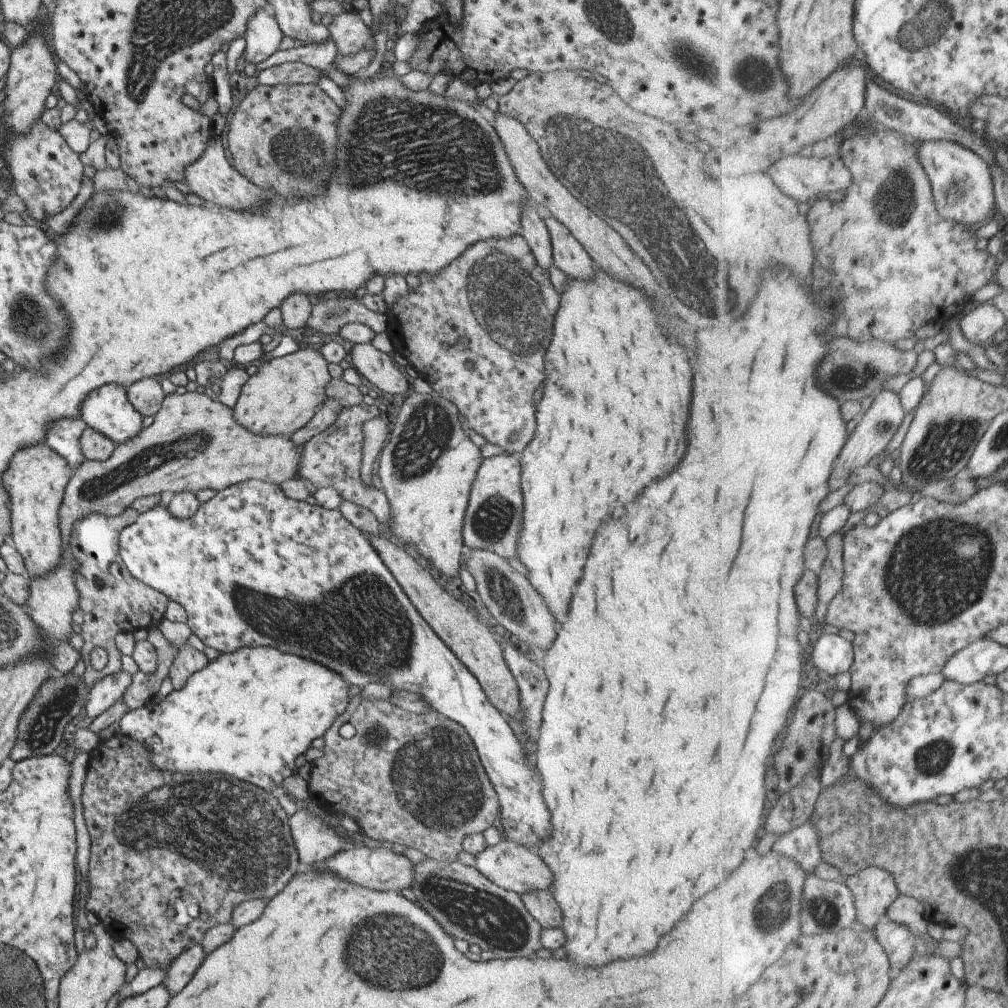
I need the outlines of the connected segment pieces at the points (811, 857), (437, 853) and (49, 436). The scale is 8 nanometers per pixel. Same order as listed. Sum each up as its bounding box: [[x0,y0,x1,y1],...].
[[771,821,825,874],[306,694,500,861],[43,417,86,466]]

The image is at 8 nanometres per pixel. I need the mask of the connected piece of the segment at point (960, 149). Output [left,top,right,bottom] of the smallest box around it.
[910,140,998,225]

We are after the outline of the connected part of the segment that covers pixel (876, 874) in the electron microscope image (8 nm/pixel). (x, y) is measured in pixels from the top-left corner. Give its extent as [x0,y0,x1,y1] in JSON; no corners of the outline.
[845,867,901,930]

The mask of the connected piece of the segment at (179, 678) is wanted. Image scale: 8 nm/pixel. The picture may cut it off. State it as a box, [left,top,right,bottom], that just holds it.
[168,644,207,690]

